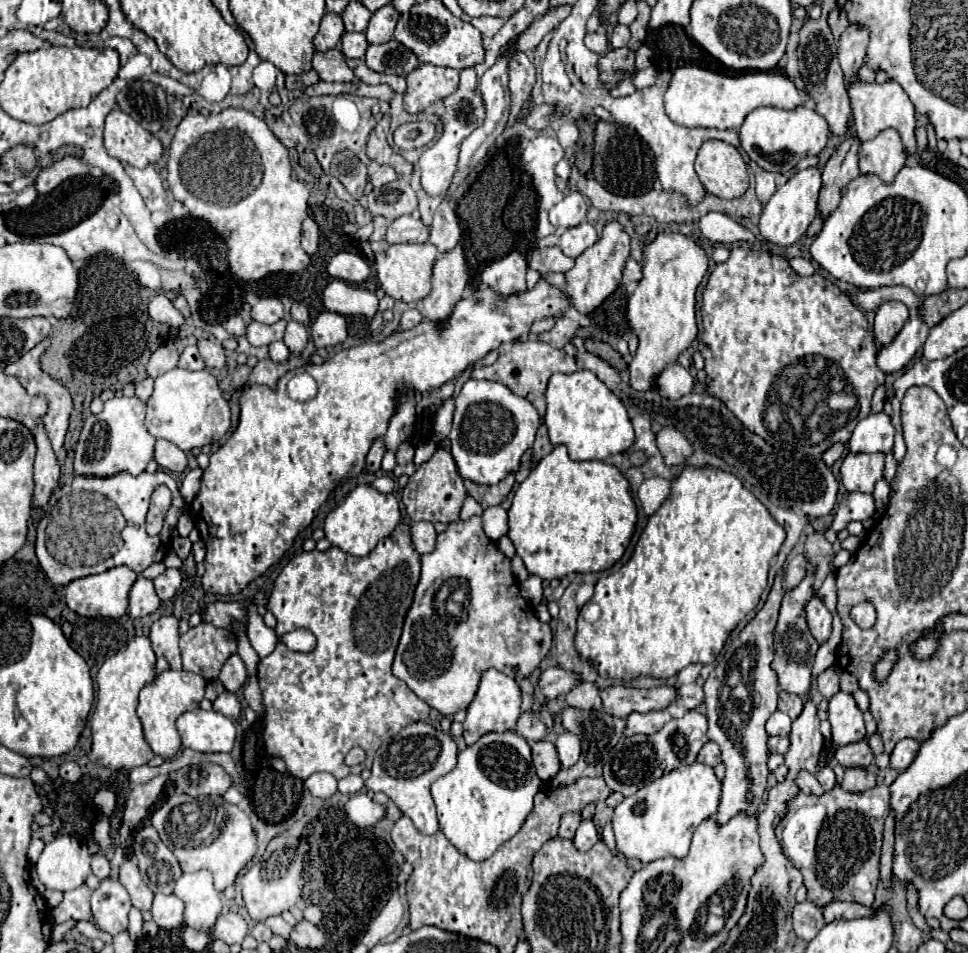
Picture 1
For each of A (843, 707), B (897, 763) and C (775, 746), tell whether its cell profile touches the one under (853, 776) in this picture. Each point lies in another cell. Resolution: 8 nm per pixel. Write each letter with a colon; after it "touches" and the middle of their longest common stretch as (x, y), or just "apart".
A: apart
B: apart
C: apart

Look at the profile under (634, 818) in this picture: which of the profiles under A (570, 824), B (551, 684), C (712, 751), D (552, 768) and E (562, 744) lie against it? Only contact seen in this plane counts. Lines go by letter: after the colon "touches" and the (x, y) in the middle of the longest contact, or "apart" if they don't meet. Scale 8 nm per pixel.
A: apart
B: apart
C: touches (705, 764)
D: apart
E: apart

